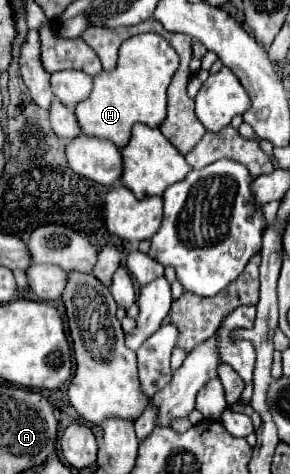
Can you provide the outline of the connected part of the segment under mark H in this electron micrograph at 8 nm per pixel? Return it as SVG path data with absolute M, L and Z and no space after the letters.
M142 33L126 39L118 51L118 65L112 71L96 73L88 99L76 105L76 119L82 133L110 139L116 147L124 147L130 139L134 123L158 127L166 117L166 87L178 69L176 51L156 33Z

